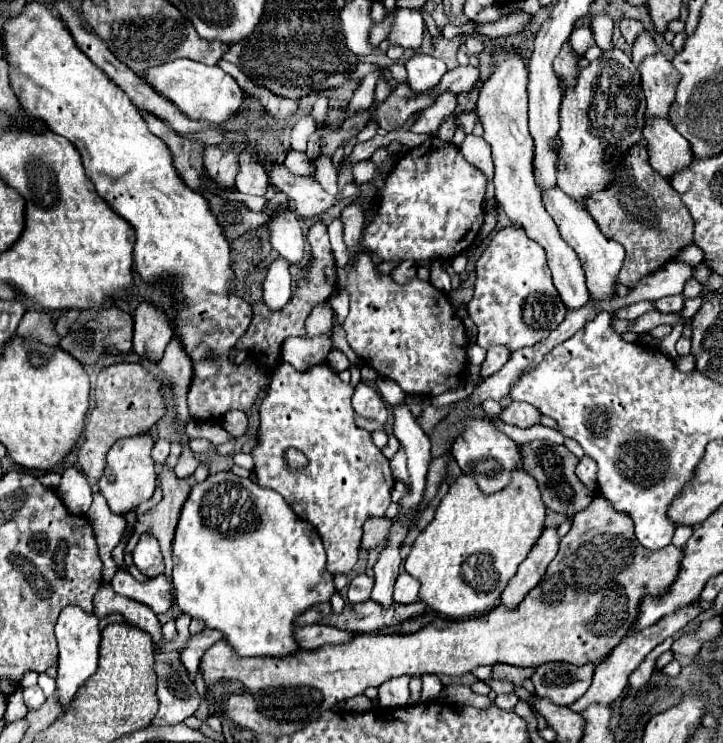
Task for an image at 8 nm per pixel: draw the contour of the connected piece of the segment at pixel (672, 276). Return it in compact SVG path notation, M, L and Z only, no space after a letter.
M671 261L665 267L661 267L659 271L643 277L635 287L629 289L629 293L625 297L615 293L615 303L611 303L611 307L615 307L615 311L619 311L637 301L657 301L667 295L679 295L689 277L691 277L691 265Z

